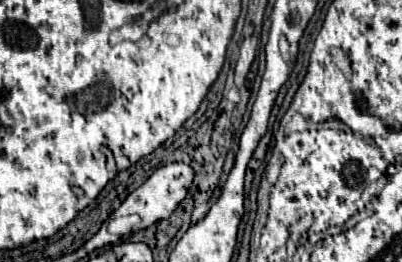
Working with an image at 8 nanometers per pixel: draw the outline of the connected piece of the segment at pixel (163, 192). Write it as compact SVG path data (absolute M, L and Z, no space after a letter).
M173 162L173 164L165 164L161 168L157 168L147 180L145 184L141 184L139 188L135 188L125 200L123 204L117 208L117 212L121 212L121 216L125 214L137 214L141 220L137 224L137 230L149 228L151 224L155 224L157 220L169 218L171 212L177 208L177 204L185 198L189 186L193 182L193 170L183 164L183 162Z

